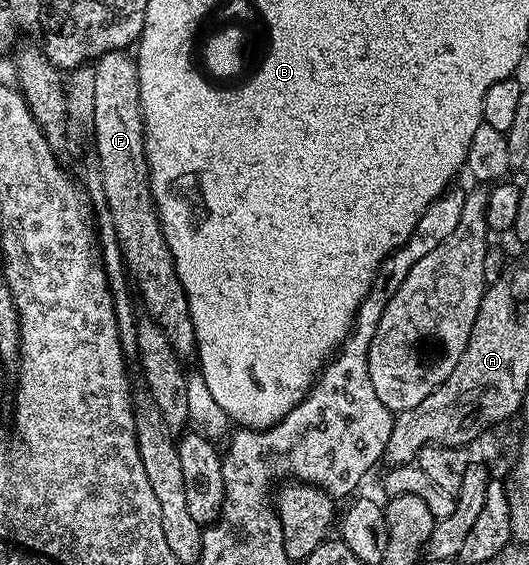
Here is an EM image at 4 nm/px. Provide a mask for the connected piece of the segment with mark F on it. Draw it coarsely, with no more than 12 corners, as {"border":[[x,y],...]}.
{"border":[[93,62],[94,153],[145,316],[183,359],[188,299],[150,190],[138,62]]}

